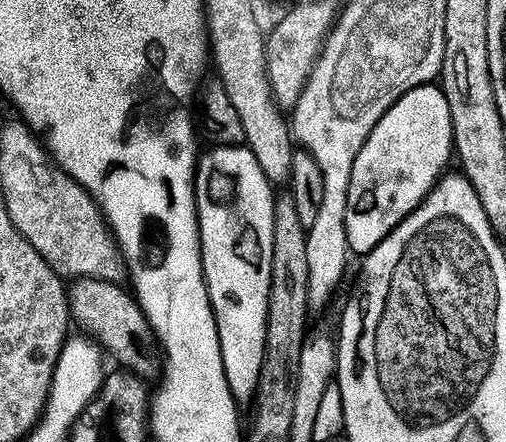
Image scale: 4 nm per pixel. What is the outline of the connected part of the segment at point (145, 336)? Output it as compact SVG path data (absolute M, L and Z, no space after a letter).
M74 278L67 283L68 313L71 321L81 326L83 333L91 338L105 355L113 358L113 363L119 364L123 369L130 370L138 377L145 380L156 380L162 374L162 362L158 357L158 343L152 332L152 325L135 297L123 285L117 282L107 282L97 278Z

